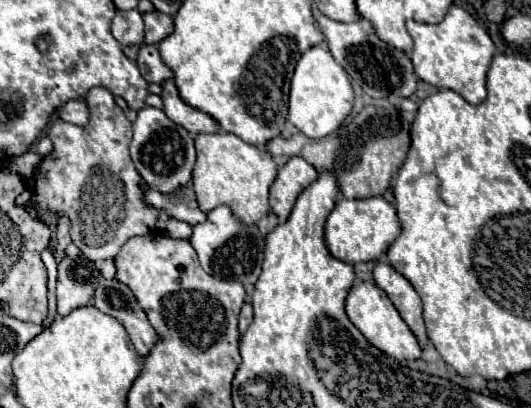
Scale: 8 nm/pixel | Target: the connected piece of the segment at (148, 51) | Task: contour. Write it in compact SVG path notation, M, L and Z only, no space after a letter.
M141 45L137 55L137 67L147 83L163 83L173 77L173 71L161 61L161 55L155 45Z

